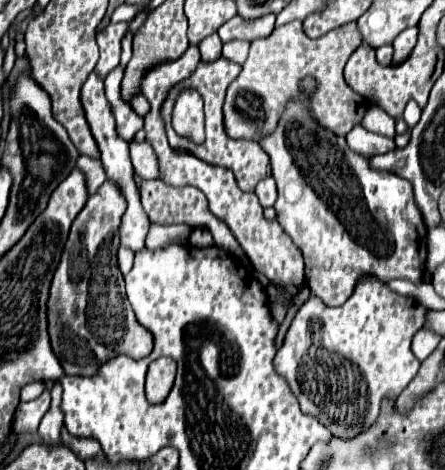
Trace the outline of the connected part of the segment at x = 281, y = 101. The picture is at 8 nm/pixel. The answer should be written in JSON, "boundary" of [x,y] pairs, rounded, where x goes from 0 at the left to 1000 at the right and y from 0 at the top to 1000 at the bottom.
{"boundary":[[[661,43],[652,51],[625,55],[611,77],[571,85],[562,94],[562,115],[544,136],[544,153],[535,166],[512,183],[508,213],[503,213],[503,268],[517,294],[553,294],[553,298],[584,298],[589,289],[607,285],[625,251],[656,204],[674,200],[674,170],[683,162],[701,162],[715,170],[710,200],[692,204],[697,226],[715,260],[746,277],[751,285],[778,289],[782,277],[809,264],[818,234],[827,234],[827,217],[809,209],[773,170],[769,149],[791,111],[813,94],[813,72],[800,60],[800,47],[787,47],[769,60],[751,60],[737,72],[701,85],[683,72],[679,47]]]}

